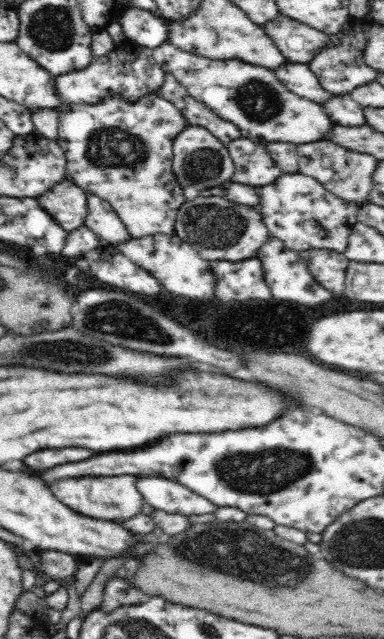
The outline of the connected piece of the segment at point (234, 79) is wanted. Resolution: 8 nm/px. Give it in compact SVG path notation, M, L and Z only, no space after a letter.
M170 42L153 49L153 58L165 73L171 73L196 101L204 103L222 119L240 128L241 137L262 144L292 142L307 144L320 141L334 127L324 107L300 97L278 80L274 70L238 59L214 59L174 46Z

